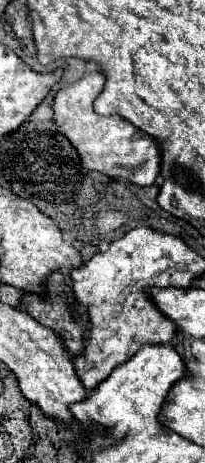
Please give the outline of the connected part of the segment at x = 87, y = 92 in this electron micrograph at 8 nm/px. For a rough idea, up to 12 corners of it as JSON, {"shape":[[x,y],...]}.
{"shape":[[95,71],[57,93],[57,133],[83,169],[141,187],[159,175],[157,141],[99,117]]}

